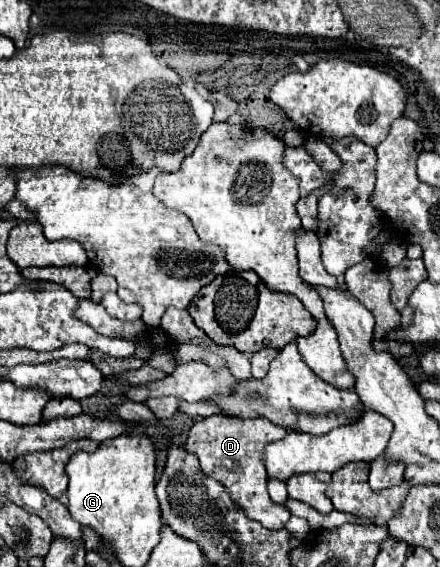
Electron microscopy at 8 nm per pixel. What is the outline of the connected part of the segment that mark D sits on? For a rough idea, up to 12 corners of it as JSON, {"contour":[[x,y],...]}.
{"contour":[[210,415],[184,447],[264,527],[290,511],[272,503],[266,443],[288,431],[266,417]]}

